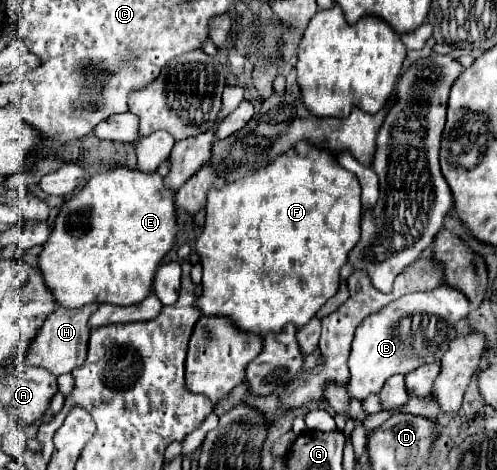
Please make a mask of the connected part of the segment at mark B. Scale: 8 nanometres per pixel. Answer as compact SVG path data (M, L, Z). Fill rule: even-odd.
M438 285L434 291L404 295L376 311L376 315L368 315L356 329L348 357L350 379L346 383L346 391L350 399L364 401L368 395L378 393L388 377L396 373L406 375L420 365L440 361L448 343L456 337L454 323L466 317L468 311L470 303L460 291L448 285ZM404 325L410 325L410 331L404 329Z

